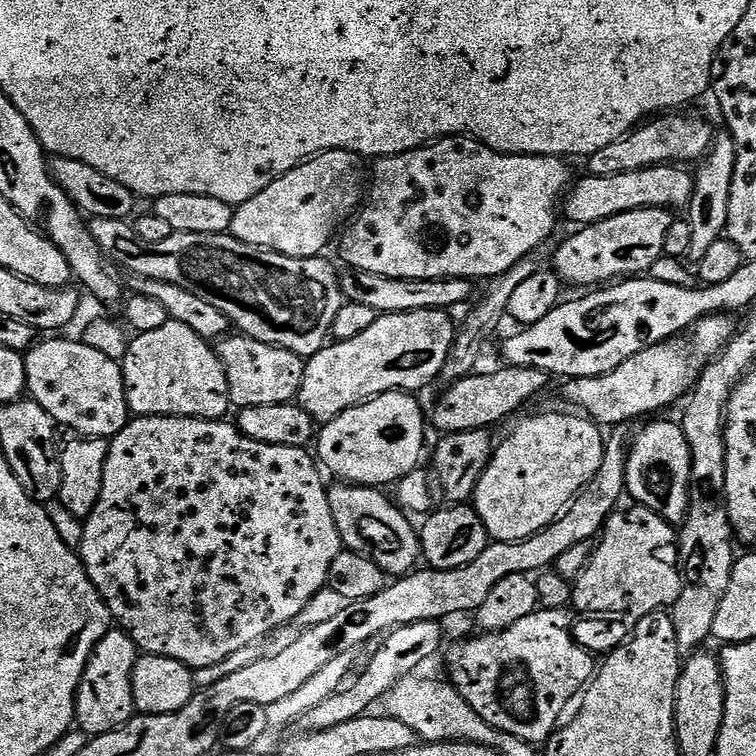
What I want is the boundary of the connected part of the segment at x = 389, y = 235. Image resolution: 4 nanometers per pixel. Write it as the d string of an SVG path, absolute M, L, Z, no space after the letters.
M445 136L431 144L417 148L414 152L403 152L397 156L386 156L375 161L376 177L371 177L366 192L366 203L355 217L356 224L349 223L346 231L339 237L340 252L344 255L344 264L349 268L366 270L370 274L382 274L386 278L422 278L423 280L471 280L479 282L483 276L495 278L501 276L514 262L532 256L539 244L544 244L552 236L558 220L558 205L573 183L574 175L559 156L506 156L487 148L479 140L467 136Z

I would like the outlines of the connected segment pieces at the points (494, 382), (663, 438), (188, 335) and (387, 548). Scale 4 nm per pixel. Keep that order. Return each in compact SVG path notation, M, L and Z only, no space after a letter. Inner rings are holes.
M500 366L497 372L484 372L467 376L458 383L445 387L444 397L430 412L430 420L437 424L441 433L465 432L479 428L491 429L507 416L512 416L527 400L532 400L550 383L547 372L533 368L510 368Z
M656 418L648 424L640 433L635 433L630 447L626 452L624 461L624 487L629 497L633 496L635 503L642 508L649 508L651 512L658 513L661 518L667 520L673 526L684 523L685 516L688 515L688 483L692 473L692 459L688 443L684 437L683 427L679 423L671 424L668 420Z
M169 319L166 326L158 326L158 330L133 335L122 367L126 402L133 417L189 416L195 420L222 420L229 415L228 379L215 347L209 341L198 338L190 326L182 326L182 322Z
M336 482L328 488L330 514L334 514L334 526L338 526L341 545L347 551L370 558L389 577L408 575L417 567L416 559L422 556L417 529L407 515L396 507L391 499L383 496L380 488L366 488L363 484Z

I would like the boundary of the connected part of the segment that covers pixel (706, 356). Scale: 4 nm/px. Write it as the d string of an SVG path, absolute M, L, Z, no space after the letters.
M728 314L704 316L687 332L663 340L660 344L650 346L634 358L626 358L622 366L610 370L601 376L577 376L569 379L564 388L564 396L589 420L597 425L612 424L624 426L627 420L636 420L639 416L651 417L660 414L667 404L675 400L683 401L691 393L704 367L719 356L734 335L733 317Z

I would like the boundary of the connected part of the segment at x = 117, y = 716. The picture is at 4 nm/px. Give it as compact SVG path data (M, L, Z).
M123 630L105 632L98 646L94 646L76 691L75 723L89 738L113 732L132 719L136 712L132 693L132 675L137 659L136 643Z

